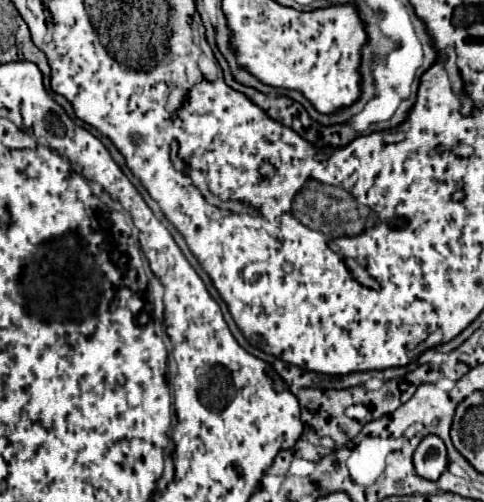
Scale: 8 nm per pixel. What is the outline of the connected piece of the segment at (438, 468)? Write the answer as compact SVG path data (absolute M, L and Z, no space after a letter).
M427 435L413 453L415 471L419 477L437 481L439 475L447 469L447 449L437 435Z

